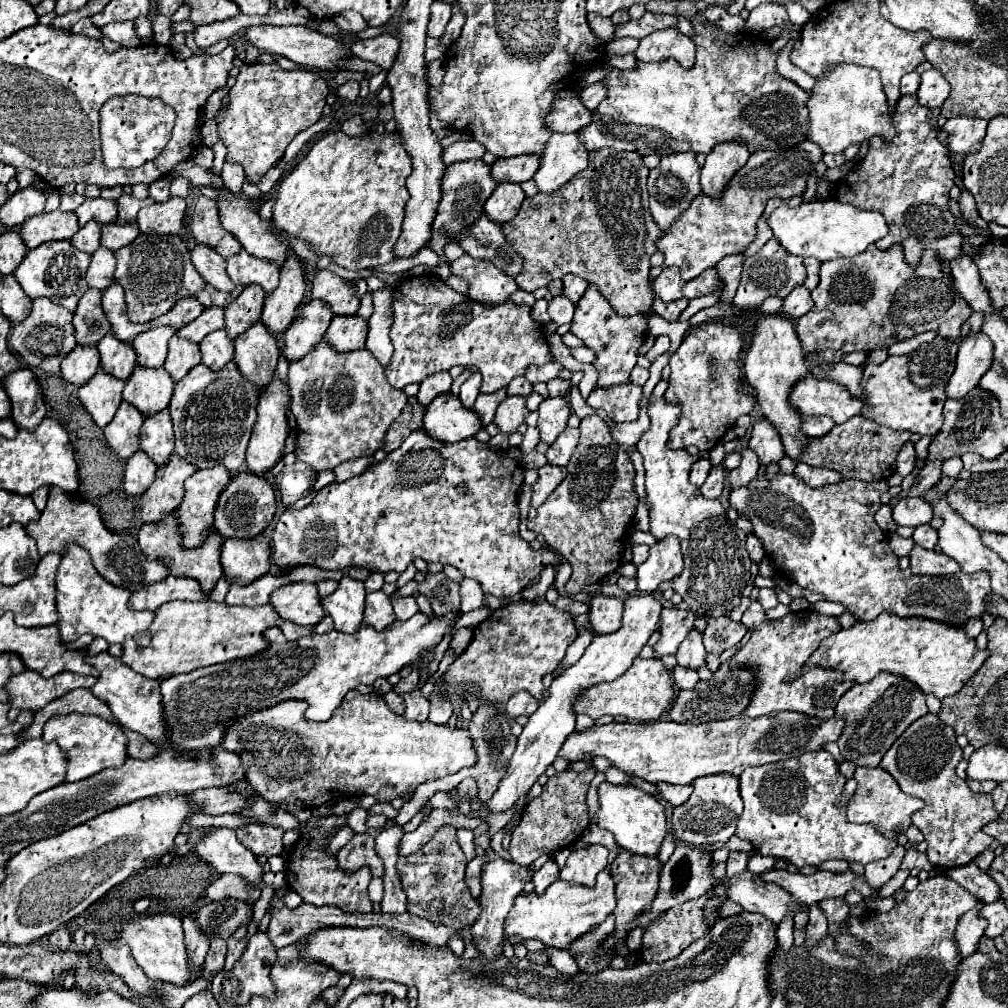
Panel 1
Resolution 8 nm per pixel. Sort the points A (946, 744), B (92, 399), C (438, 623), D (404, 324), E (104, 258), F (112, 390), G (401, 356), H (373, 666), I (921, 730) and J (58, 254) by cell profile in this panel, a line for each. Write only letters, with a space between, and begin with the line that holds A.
A I
B F
C H
D G
E
J

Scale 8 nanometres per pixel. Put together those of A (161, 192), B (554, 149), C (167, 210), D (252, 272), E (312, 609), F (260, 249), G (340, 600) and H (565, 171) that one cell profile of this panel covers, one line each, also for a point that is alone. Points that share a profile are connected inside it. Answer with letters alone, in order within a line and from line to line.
A
B H
C
D
E
F
G

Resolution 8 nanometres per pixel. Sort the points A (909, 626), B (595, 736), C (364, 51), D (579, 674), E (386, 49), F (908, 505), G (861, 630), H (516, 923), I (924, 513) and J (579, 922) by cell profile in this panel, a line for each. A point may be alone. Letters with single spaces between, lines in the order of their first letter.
A G
B
C E
D
F I
H J

